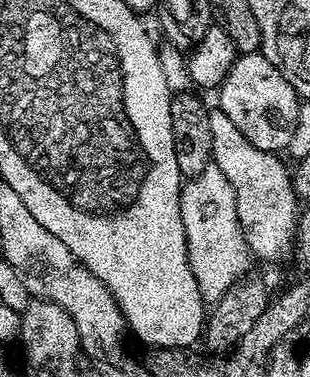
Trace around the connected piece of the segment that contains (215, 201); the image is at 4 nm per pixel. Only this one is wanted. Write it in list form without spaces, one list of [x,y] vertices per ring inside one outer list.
[[[215,164],[207,165],[201,175],[190,178],[180,188],[179,206],[181,223],[185,227],[187,258],[197,279],[197,287],[204,302],[216,303],[246,274],[243,272],[249,258],[249,241],[245,229],[239,226],[241,214],[237,211],[233,183],[225,179],[225,171]]]

